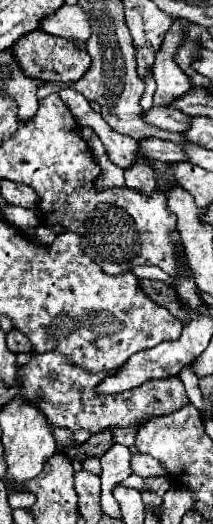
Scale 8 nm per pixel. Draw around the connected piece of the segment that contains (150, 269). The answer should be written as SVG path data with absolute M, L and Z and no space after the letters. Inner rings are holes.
M141 265L141 267L135 267L133 273L139 277L139 279L159 279L159 281L165 281L169 283L169 277L159 271L159 267L153 267L153 265Z

